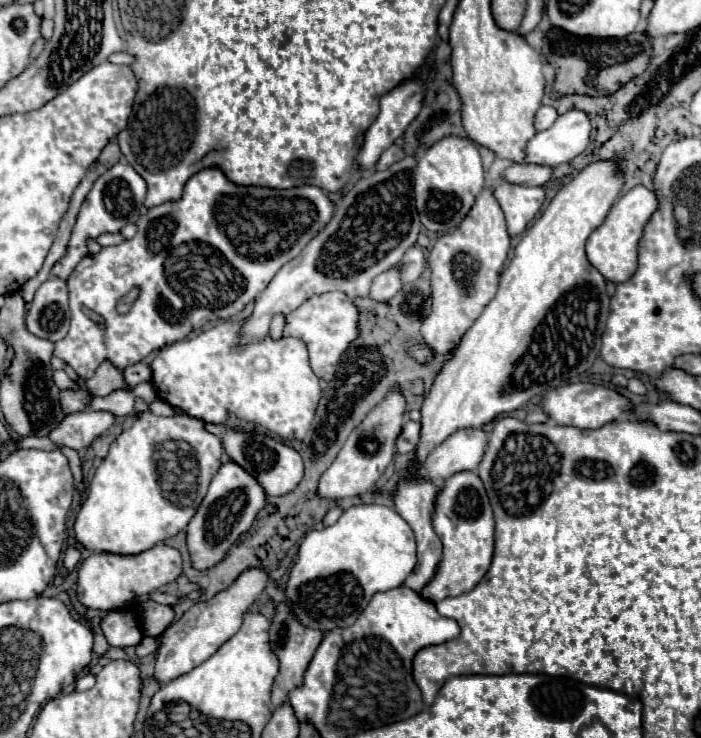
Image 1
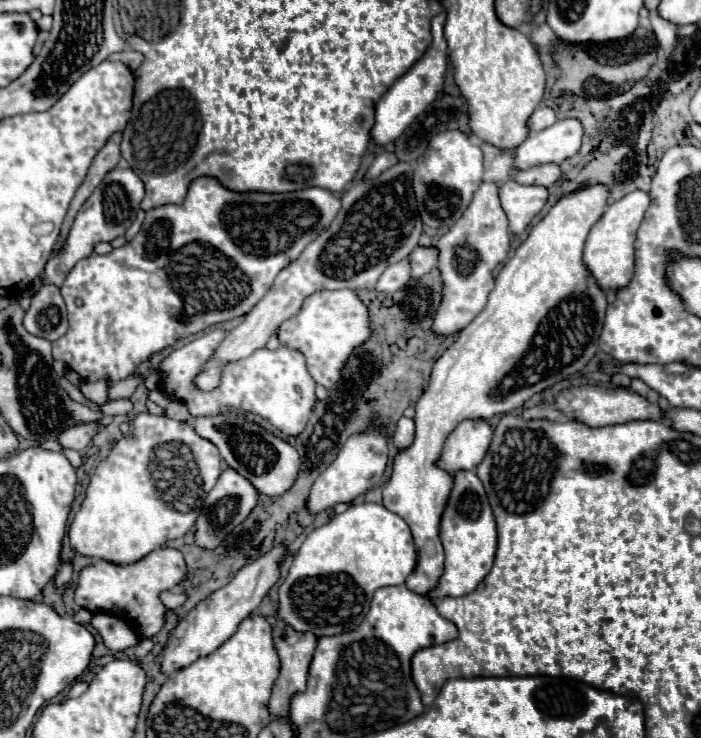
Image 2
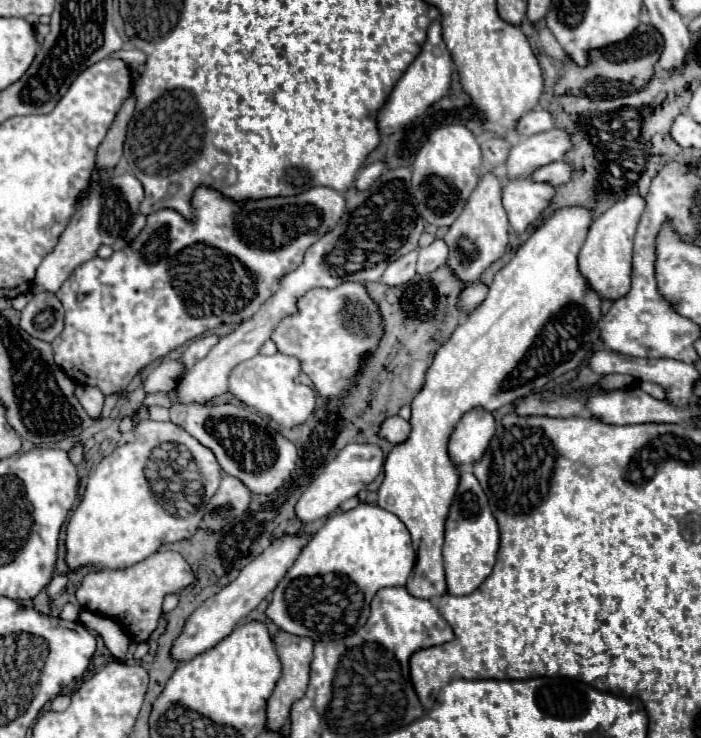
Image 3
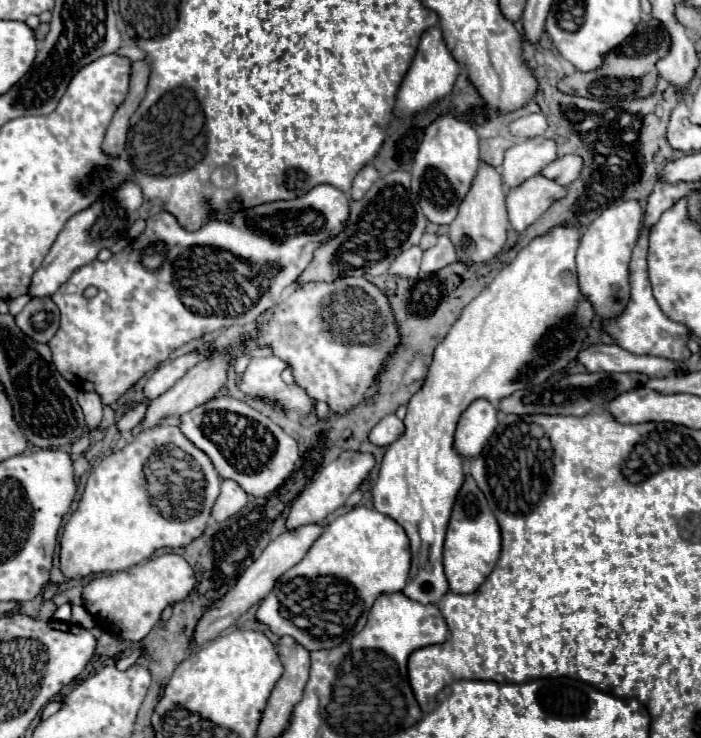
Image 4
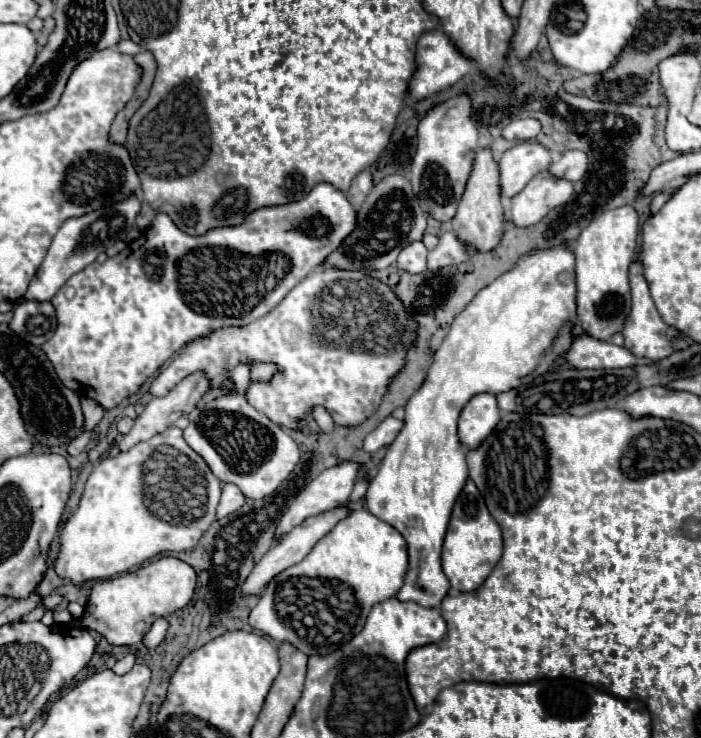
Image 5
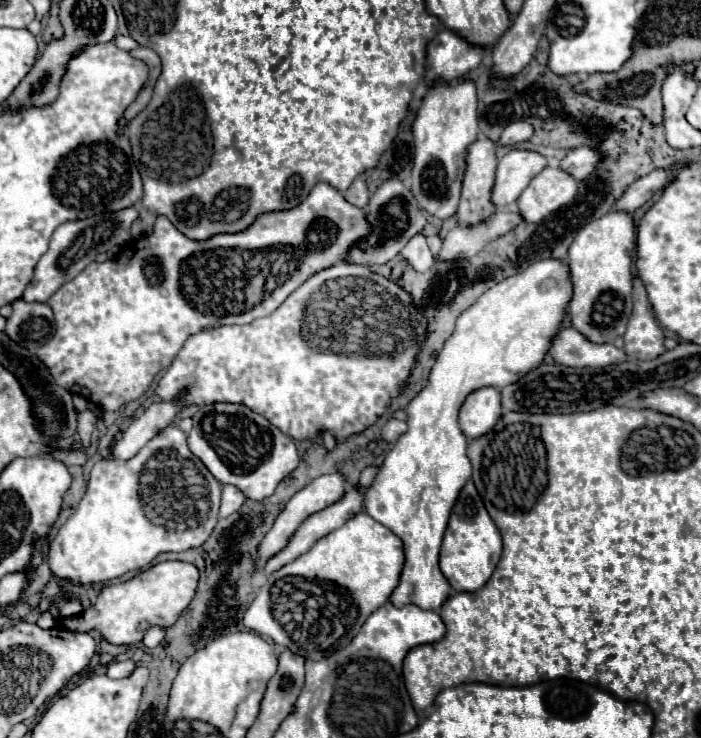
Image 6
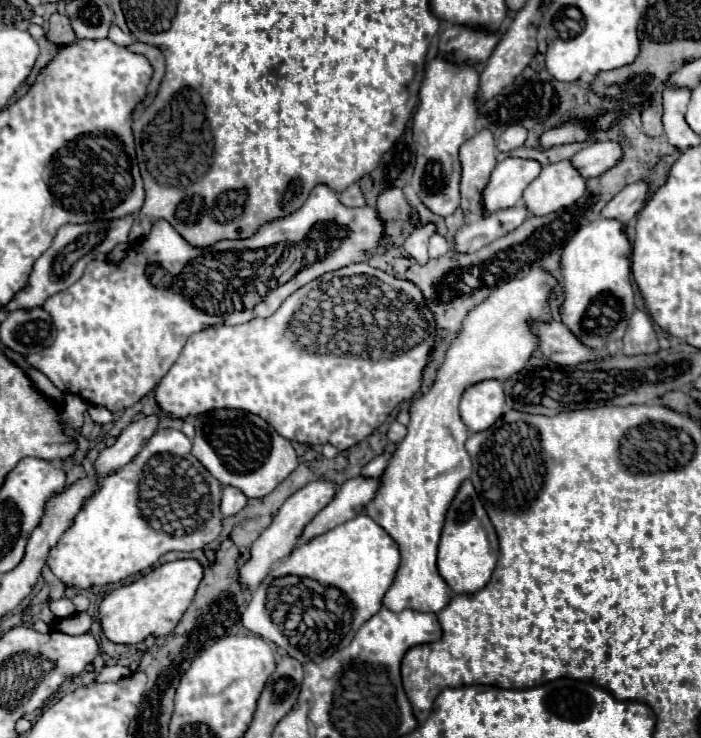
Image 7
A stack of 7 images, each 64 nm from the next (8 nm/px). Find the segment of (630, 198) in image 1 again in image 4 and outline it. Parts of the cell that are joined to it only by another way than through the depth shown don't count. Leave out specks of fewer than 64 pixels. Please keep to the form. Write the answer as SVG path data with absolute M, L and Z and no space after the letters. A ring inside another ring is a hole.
M626 200L622 204L616 204L608 210L604 210L590 226L586 226L580 248L576 254L576 266L578 266L578 280L580 290L584 296L592 300L592 306L598 314L596 320L616 316L624 304L628 304L630 296L630 282L628 282L628 264L630 254L638 238L642 222L642 206L638 200Z

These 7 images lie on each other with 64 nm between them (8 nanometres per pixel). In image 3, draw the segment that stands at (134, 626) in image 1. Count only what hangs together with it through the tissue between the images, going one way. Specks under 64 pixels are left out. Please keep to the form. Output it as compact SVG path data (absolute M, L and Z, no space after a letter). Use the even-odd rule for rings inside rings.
M82 610L80 622L82 622L86 628L96 630L96 632L104 638L104 644L106 644L106 648L110 650L110 654L112 654L114 658L124 660L126 650L128 650L128 646L130 646L130 636L128 636L128 632L122 628L122 624L118 624L118 622L112 620L112 618L106 618L106 616L88 612L88 610Z

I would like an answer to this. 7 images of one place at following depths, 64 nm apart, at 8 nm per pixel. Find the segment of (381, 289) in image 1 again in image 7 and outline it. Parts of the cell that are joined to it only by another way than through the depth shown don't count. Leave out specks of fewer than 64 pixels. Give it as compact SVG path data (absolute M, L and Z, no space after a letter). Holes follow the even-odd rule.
M420 224L420 226L416 228L416 232L412 232L412 236L404 242L404 250L406 250L420 266L428 264L428 260L430 260L430 256L428 256L428 238L432 236L432 232L434 232L434 226L432 226L432 224L428 224L428 226Z

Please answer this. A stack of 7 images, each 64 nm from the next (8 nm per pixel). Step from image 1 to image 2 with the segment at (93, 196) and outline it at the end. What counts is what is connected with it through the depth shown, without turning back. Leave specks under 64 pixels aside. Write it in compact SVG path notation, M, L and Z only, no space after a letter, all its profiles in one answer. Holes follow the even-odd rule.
M132 168L110 170L102 178L102 182L96 186L92 196L80 208L80 212L78 212L78 216L76 216L76 220L70 228L70 234L68 234L68 240L66 240L64 248L46 262L44 282L62 286L62 282L66 280L66 276L74 268L74 264L92 254L92 248L94 248L96 242L110 242L116 236L122 236L130 228L130 224L136 220L142 198L144 198L144 184L134 174Z

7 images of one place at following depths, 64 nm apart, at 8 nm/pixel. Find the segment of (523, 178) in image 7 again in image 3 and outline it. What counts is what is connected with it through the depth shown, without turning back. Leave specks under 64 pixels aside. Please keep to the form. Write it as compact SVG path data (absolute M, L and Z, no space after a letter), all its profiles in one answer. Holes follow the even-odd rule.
M552 128L550 132L540 132L524 138L520 144L510 148L508 154L508 176L520 178L528 176L536 168L562 160L572 148L572 132L566 128Z

